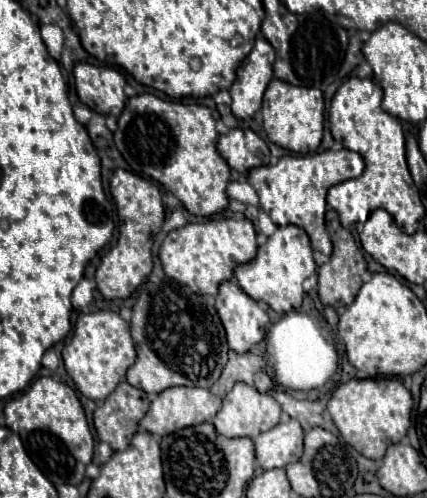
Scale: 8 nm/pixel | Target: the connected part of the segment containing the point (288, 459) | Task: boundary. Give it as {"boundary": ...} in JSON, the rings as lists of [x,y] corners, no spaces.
{"boundary":[[[297,420],[279,422],[275,428],[261,432],[255,438],[255,456],[263,470],[285,468],[301,458],[303,428]]]}

